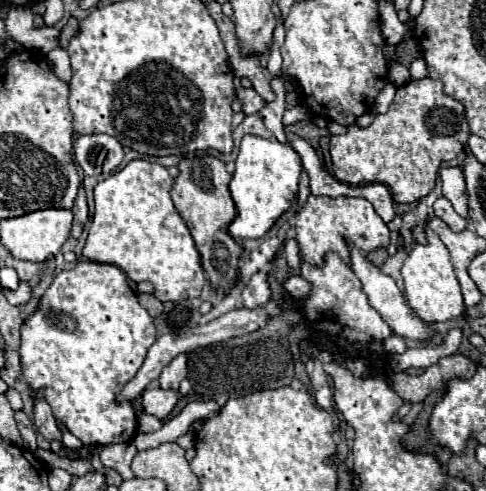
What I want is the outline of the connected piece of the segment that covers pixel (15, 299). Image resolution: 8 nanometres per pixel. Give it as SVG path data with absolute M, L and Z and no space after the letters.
M19 283L17 291L5 291L5 297L11 305L23 305L31 297L31 285L29 283Z

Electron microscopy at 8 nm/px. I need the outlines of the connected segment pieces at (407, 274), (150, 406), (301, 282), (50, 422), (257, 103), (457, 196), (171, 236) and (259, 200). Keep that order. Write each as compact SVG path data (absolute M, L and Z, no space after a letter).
M427 229L427 239L429 239L429 245L415 245L409 251L409 255L403 263L403 269L401 269L403 281L405 281L407 303L427 323L457 319L463 315L465 305L463 305L459 281L457 281L453 265L449 261L449 251L431 229Z
M161 387L143 391L143 411L159 419L167 417L179 399L179 391L165 391Z
M289 277L285 281L285 289L291 293L291 297L295 299L305 299L311 291L311 283L305 281L303 277Z
M37 399L35 401L35 419L33 419L37 431L47 439L47 441L61 441L61 431L57 427L57 421L51 413L51 407L43 401Z
M235 79L235 89L237 89L237 97L239 97L239 101L241 101L241 105L243 105L243 113L245 115L253 115L253 113L257 113L263 105L265 105L265 101L257 95L257 91L253 91L253 87L243 87L241 83L239 83L239 79Z
M443 167L439 171L441 183L443 183L443 197L447 197L453 205L453 209L463 217L469 219L467 209L467 185L465 185L465 173L463 167Z
M145 159L129 161L121 171L99 181L95 187L95 215L91 221L83 255L89 261L119 267L127 277L131 277L137 283L149 281L155 287L155 295L159 301L179 303L185 299L199 297L203 285L207 283L207 277L201 267L201 257L195 249L191 233L171 201L171 187L173 177L167 173L167 169L159 163L151 163Z
M245 135L241 139L239 155L235 159L235 173L231 179L231 195L237 205L237 217L229 225L229 233L237 239L259 239L263 237L275 221L291 207L299 191L299 175L303 171L301 157L287 143L269 141L255 135Z

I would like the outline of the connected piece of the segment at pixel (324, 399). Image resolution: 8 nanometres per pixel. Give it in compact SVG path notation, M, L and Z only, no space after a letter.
M321 387L317 393L315 393L315 401L321 409L331 409L333 405L333 391L329 387Z

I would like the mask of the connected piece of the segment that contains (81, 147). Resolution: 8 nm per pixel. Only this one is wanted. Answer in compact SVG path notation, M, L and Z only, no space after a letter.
M81 135L75 145L75 161L83 167L85 175L101 175L107 155L115 151L115 163L121 163L121 143L111 135Z

